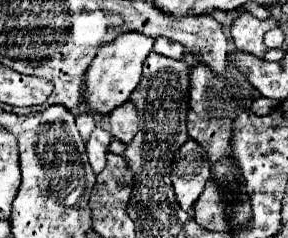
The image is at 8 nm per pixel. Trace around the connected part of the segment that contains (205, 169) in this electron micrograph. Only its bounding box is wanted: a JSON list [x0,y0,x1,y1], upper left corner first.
[171,139,211,211]

